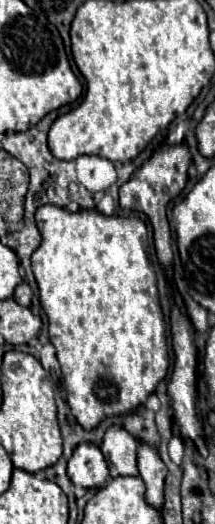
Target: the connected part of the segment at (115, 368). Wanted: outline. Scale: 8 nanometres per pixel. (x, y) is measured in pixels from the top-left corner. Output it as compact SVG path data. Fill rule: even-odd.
M53 204L39 206L37 212L35 212L35 222L37 222L37 228L39 228L43 240L41 240L41 246L31 256L31 266L33 266L33 274L37 278L37 284L39 284L41 308L45 310L45 314L49 318L49 338L51 338L51 344L55 346L55 350L57 350L57 358L59 358L61 374L63 374L63 386L65 386L65 392L67 392L67 402L71 406L71 412L85 430L93 430L105 416L119 416L119 414L131 412L137 406L145 404L145 400L155 390L155 386L165 378L167 368L169 368L167 340L165 340L165 320L163 320L163 312L161 312L161 306L159 306L155 268L153 268L149 254L147 254L147 228L145 228L143 220L139 220L137 216L129 216L129 218L105 216L105 214L97 212L95 208L69 212L67 208L59 208L59 206L53 206Z

